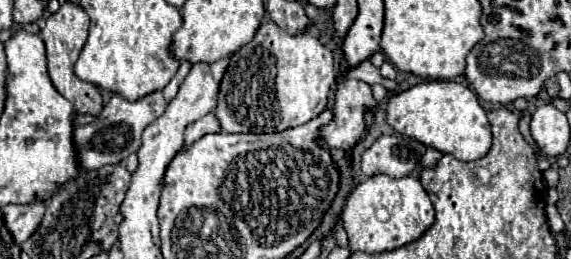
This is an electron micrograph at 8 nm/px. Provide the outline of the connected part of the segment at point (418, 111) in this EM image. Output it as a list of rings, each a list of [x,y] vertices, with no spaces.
[[[427,80],[393,94],[387,104],[387,124],[401,136],[413,138],[439,152],[453,154],[461,162],[477,160],[491,146],[491,126],[473,90],[457,82]]]

